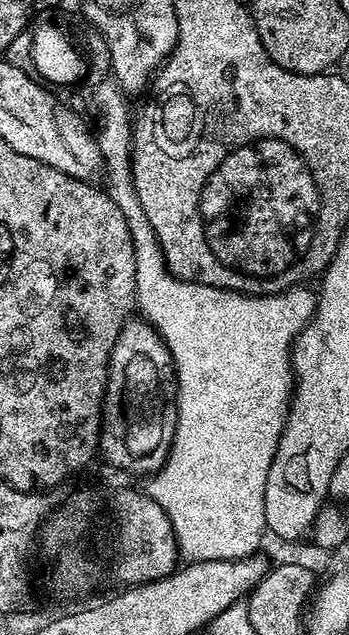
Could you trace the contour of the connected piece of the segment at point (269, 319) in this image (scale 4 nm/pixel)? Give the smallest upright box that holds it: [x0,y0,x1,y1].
[93,75,317,563]

